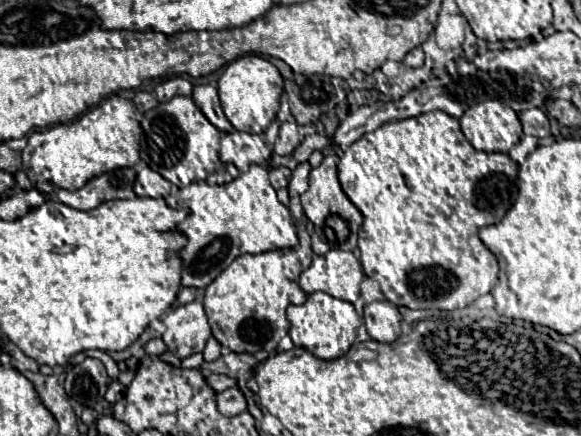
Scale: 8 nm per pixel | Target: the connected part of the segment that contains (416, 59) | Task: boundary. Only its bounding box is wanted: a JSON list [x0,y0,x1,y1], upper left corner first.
[403,47,425,67]

